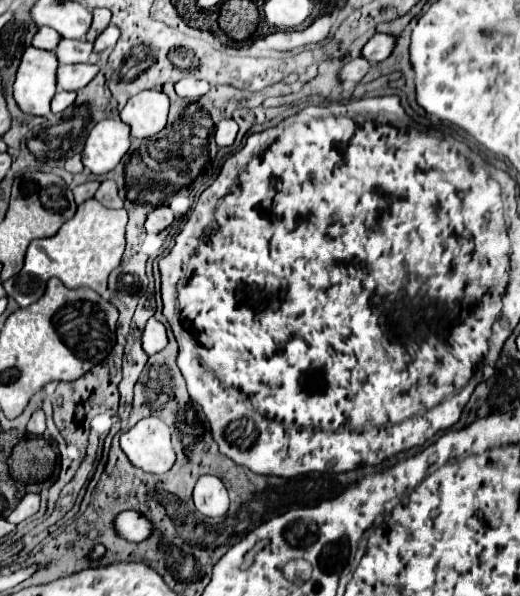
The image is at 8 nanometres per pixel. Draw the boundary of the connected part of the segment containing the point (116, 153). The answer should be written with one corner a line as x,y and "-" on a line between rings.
105,119
97,123
83,147
83,165
93,175
109,173
129,151
131,127
121,119

